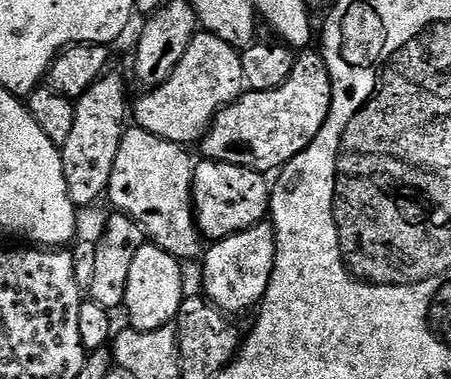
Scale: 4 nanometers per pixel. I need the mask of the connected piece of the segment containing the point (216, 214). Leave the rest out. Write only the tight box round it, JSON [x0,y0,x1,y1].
[193,161,271,243]

